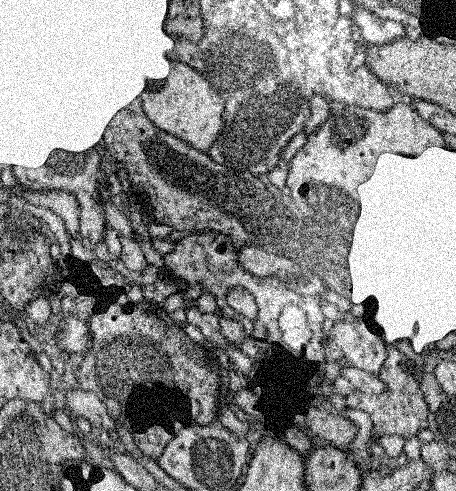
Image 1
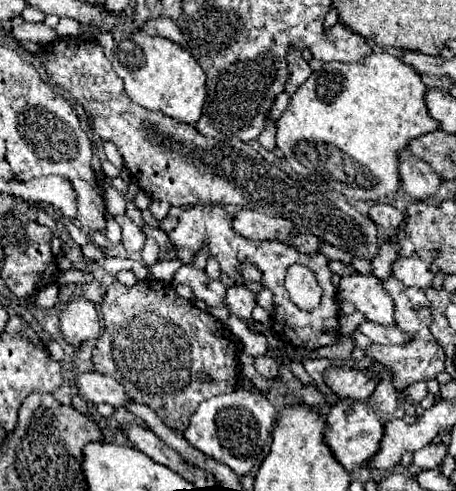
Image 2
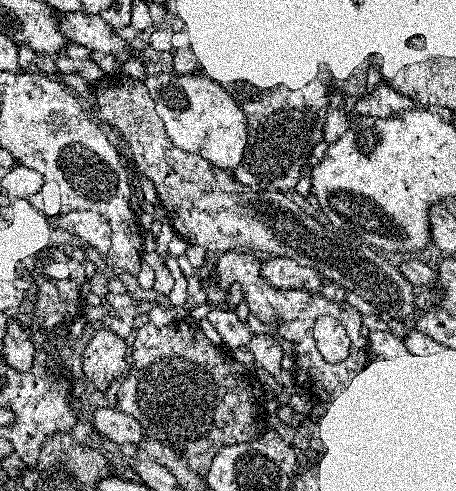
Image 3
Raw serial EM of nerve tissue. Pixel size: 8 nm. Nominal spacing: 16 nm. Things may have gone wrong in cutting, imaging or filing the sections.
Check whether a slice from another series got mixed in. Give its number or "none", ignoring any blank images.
none

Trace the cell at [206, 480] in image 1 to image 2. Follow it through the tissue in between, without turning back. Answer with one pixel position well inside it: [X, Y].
[232, 429]

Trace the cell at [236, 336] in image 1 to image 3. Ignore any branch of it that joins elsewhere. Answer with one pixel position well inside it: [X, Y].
[267, 352]

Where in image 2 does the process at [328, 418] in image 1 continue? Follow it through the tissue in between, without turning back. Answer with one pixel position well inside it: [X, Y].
[350, 383]

